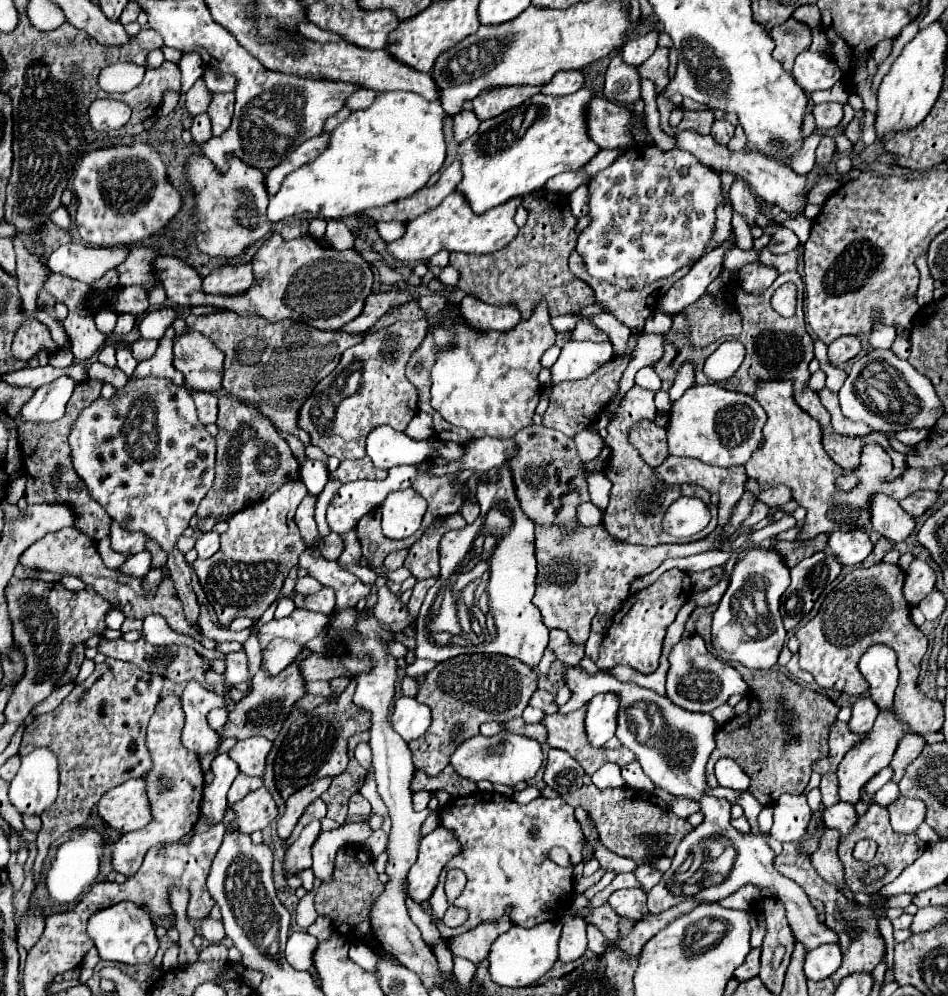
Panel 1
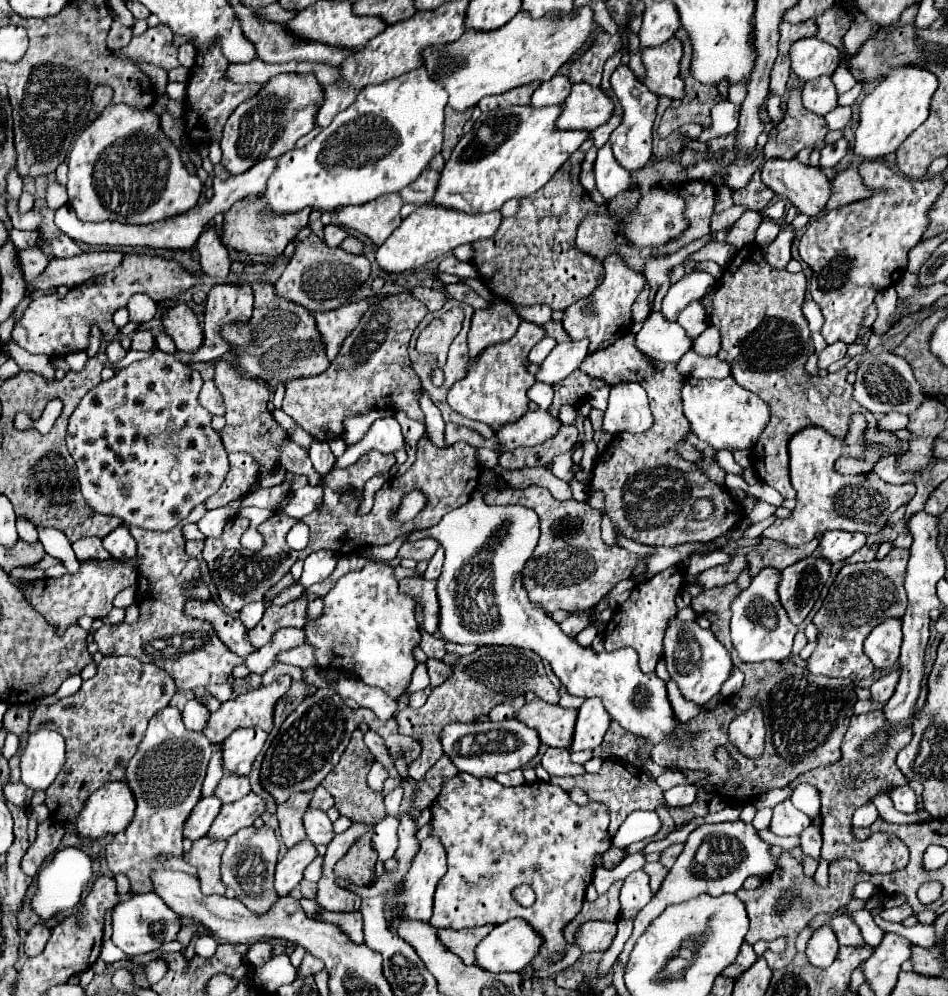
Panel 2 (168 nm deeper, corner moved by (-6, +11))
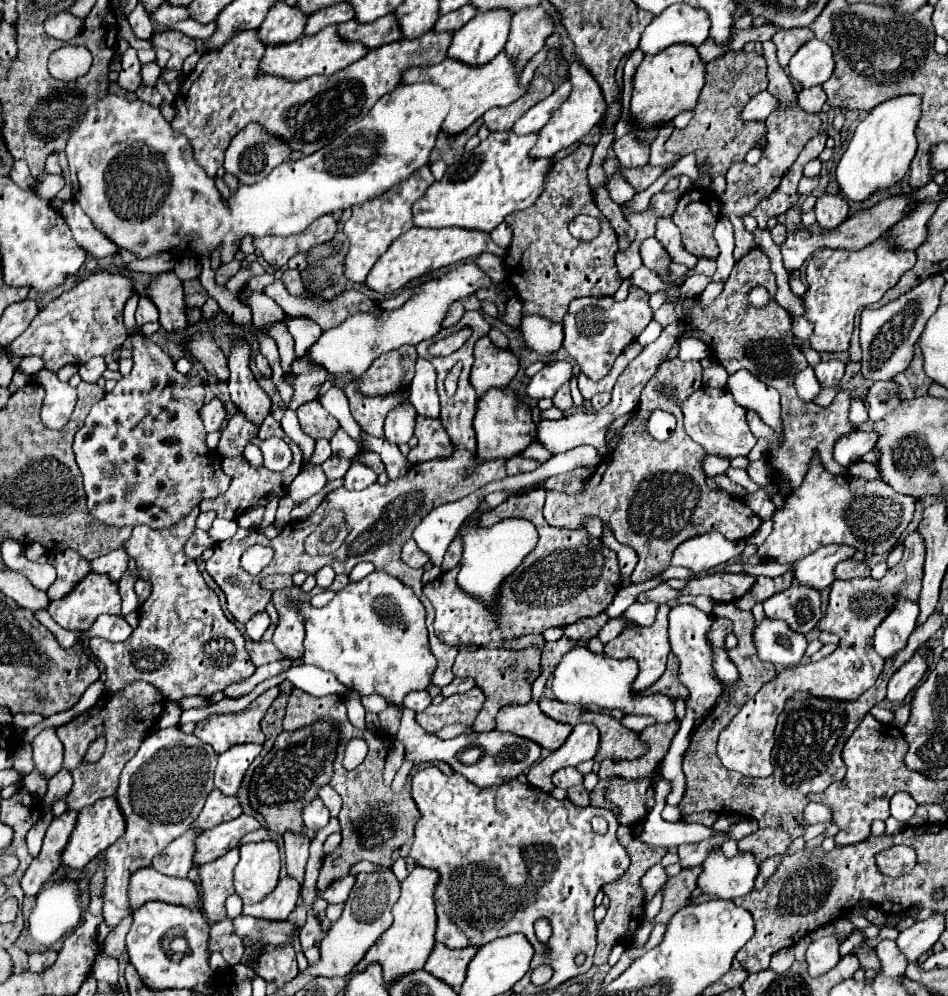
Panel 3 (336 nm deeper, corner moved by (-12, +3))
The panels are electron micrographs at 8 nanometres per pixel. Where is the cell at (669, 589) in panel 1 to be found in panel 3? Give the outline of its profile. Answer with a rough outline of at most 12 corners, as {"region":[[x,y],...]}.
{"region":[[662,604],[652,626],[626,626],[604,646],[610,658],[636,658],[634,688],[646,690],[662,676],[668,612]]}

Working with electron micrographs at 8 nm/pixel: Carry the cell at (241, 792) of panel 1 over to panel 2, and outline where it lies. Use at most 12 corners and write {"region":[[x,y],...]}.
{"region":[[224,774],[214,790],[222,804],[250,792],[246,776]]}

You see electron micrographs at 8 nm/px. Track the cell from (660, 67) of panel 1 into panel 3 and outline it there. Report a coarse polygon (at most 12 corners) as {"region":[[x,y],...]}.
{"region":[[676,44],[644,56],[630,102],[662,126],[696,106],[704,62]]}

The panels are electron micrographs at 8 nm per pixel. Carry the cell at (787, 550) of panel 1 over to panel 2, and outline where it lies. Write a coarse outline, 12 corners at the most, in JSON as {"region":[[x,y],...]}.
{"region":[[820,536],[802,546],[762,538],[746,554],[750,576],[784,570],[810,556]]}

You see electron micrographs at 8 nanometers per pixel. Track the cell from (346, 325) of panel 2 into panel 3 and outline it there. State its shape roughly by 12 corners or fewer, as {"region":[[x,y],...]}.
{"region":[[296,360],[290,408],[314,400],[332,376],[324,366]]}

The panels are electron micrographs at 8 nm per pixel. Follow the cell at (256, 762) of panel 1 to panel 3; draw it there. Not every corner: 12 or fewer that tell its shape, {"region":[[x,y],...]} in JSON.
{"region":[[236,744],[218,756],[214,786],[240,790],[260,744]]}

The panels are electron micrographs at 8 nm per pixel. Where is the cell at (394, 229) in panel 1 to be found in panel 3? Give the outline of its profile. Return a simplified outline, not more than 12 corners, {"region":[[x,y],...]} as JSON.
{"region":[[490,132],[412,206],[414,226],[492,232],[532,206],[554,158]]}

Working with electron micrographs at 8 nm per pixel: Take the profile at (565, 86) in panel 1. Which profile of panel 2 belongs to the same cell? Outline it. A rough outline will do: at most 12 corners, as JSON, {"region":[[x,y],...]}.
{"region":[[556,74],[532,94],[530,106],[562,104],[570,94],[568,76]]}

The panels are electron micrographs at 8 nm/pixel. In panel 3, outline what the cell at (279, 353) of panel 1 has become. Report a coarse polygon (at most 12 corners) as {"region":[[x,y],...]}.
{"region":[[454,302],[448,316],[442,320],[442,328],[454,326],[464,314],[464,306]]}

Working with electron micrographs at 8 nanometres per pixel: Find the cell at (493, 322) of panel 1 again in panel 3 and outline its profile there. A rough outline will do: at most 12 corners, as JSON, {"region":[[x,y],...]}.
{"region":[[488,336],[474,346],[470,382],[482,396],[506,388],[518,372],[510,348]]}

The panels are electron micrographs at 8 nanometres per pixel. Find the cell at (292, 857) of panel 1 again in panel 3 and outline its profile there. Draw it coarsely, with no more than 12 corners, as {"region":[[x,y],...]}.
{"region":[[284,876],[260,904],[242,914],[286,920],[300,896],[300,882]]}

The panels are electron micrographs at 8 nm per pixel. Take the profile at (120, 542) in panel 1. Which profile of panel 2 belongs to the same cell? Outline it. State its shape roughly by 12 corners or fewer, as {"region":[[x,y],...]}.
{"region":[[126,524],[102,540],[112,558],[134,558],[136,544]]}

